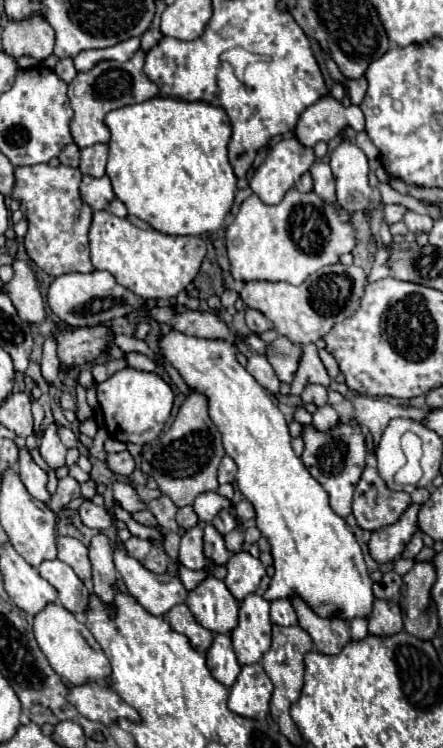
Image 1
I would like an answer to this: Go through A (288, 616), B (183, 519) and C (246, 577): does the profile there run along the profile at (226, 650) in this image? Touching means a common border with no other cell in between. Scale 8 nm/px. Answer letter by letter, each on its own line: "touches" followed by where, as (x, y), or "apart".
A: apart
B: apart
C: apart

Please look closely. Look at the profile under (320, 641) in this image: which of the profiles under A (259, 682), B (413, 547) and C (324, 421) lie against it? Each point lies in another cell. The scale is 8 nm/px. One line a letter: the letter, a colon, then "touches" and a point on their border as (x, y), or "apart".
A: apart
B: apart
C: apart

